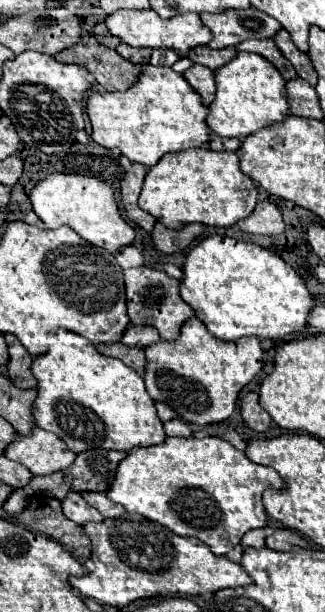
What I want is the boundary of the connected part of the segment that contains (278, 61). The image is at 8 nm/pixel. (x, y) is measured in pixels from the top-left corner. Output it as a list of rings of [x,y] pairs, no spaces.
[[[250,39],[250,41],[246,41],[246,43],[240,43],[238,47],[236,47],[238,51],[250,51],[250,53],[258,53],[258,55],[262,55],[262,57],[266,57],[280,73],[282,73],[282,77],[286,79],[286,81],[290,81],[290,79],[296,79],[296,71],[294,71],[294,67],[288,63],[288,59],[280,53],[280,49],[276,47],[276,43],[272,41],[272,39]]]

